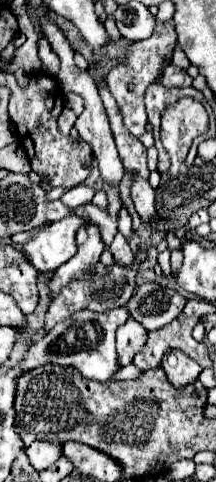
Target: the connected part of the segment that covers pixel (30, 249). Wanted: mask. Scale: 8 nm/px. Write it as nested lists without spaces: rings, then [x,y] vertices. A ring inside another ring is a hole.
[[[77,216],[53,222],[33,234],[21,250],[37,272],[53,272],[77,252],[75,230],[79,226],[83,226],[83,218]]]

